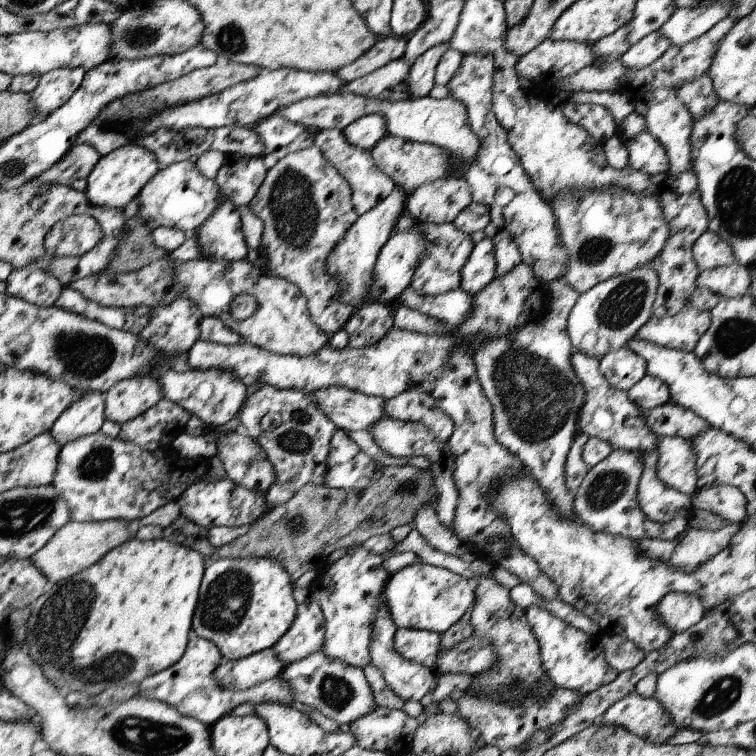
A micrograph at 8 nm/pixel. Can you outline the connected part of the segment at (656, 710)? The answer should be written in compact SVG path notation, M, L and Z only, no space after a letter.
M630 692L612 704L596 722L600 726L622 726L642 737L648 746L668 745L668 740L678 732L664 706L655 697L644 698L638 692Z

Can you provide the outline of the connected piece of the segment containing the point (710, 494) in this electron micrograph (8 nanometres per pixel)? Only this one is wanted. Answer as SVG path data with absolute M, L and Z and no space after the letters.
M734 486L699 489L692 497L694 509L708 510L730 522L741 525L746 520L747 499Z

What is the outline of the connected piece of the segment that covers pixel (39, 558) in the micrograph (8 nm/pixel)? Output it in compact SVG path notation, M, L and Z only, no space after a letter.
M124 520L68 522L62 528L58 528L54 536L44 544L44 547L32 554L30 560L36 566L36 570L42 572L44 578L52 586L52 584L57 584L87 570L92 564L96 564L106 552L110 552L116 546L124 544L126 540L134 538L129 524Z

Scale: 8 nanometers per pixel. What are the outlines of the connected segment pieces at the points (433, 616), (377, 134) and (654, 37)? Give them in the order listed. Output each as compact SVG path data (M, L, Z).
M421 561L391 575L384 590L390 615L399 628L428 630L440 636L459 622L476 601L471 580Z
M382 114L364 116L343 129L345 140L362 150L372 150L388 132L388 122Z
M652 32L645 38L642 38L640 42L634 44L628 52L626 52L621 58L620 62L630 68L630 70L642 70L656 62L660 56L664 55L671 48L670 42L660 36L660 32Z

